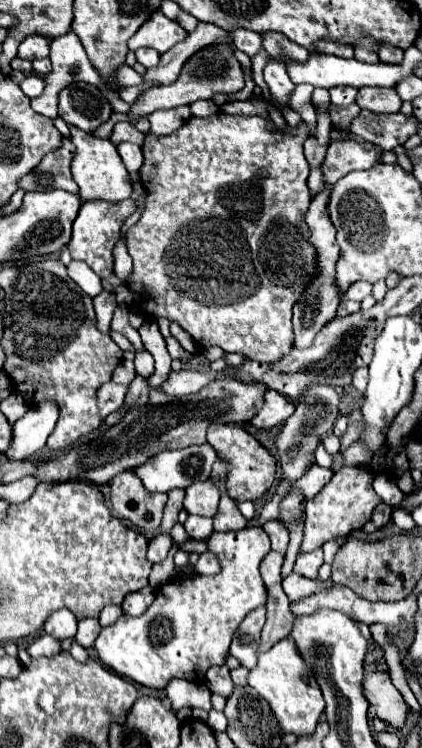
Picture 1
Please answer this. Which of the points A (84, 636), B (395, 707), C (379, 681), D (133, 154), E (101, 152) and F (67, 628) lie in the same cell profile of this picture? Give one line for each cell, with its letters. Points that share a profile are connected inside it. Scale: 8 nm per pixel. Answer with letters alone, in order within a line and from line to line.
A
B C
D
E
F

